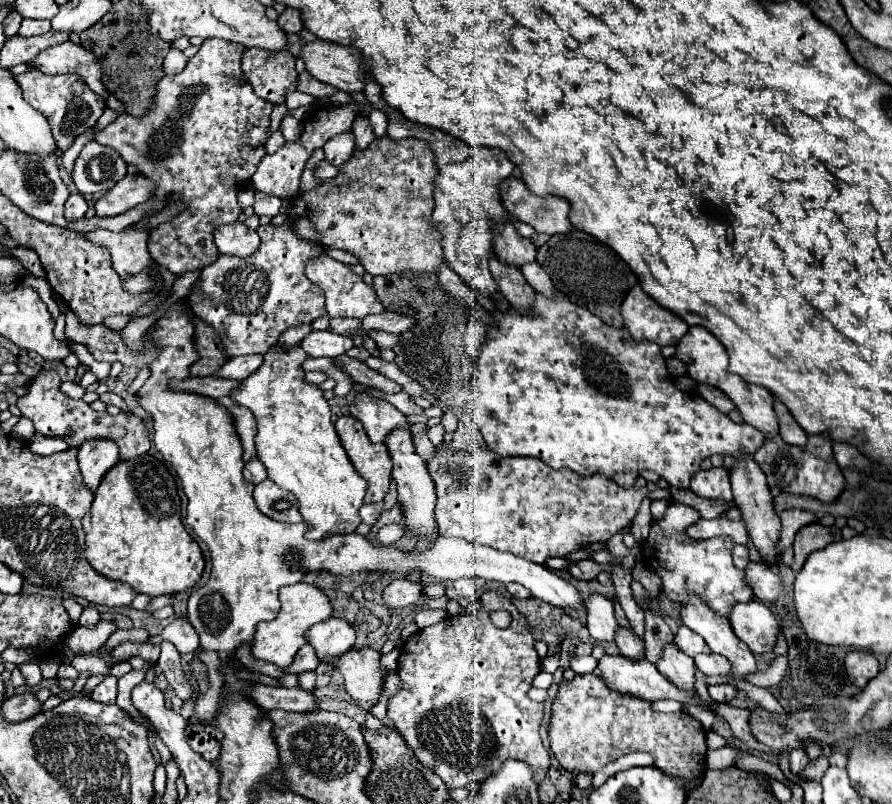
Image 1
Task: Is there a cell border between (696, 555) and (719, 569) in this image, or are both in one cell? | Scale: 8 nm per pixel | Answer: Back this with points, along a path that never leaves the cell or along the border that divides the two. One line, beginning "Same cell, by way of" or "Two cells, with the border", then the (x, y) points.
Same cell, by way of (699, 557), (712, 559)

